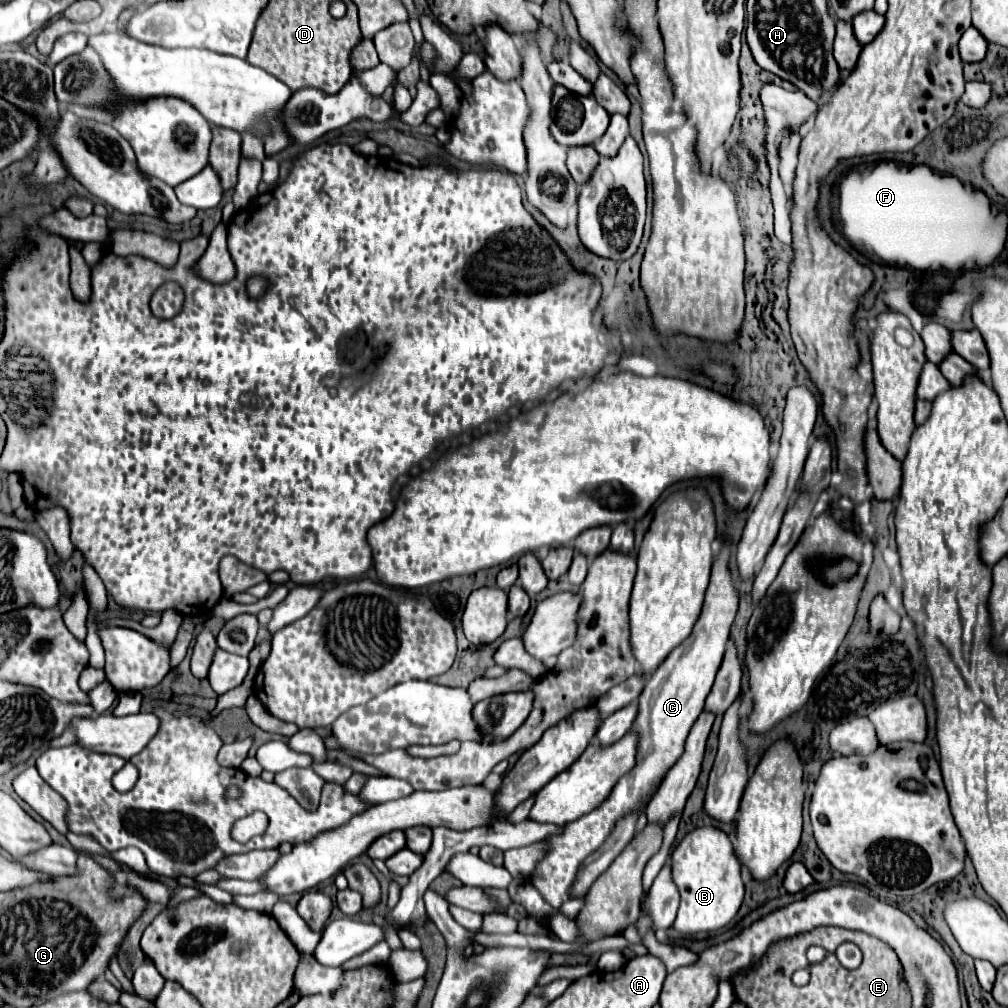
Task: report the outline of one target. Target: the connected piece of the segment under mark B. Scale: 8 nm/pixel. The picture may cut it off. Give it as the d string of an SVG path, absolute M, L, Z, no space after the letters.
M700 827L688 833L672 853L672 881L680 891L680 909L674 921L678 933L712 933L726 927L738 913L744 899L744 879L734 859L726 833L714 827Z

